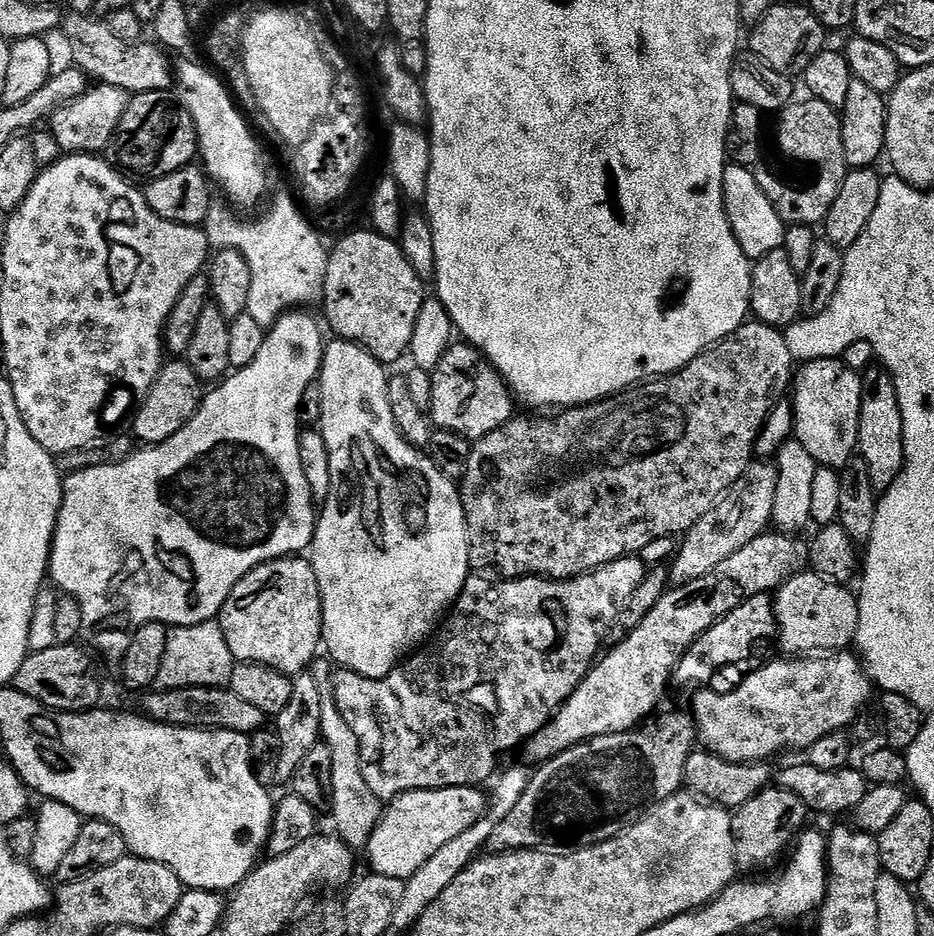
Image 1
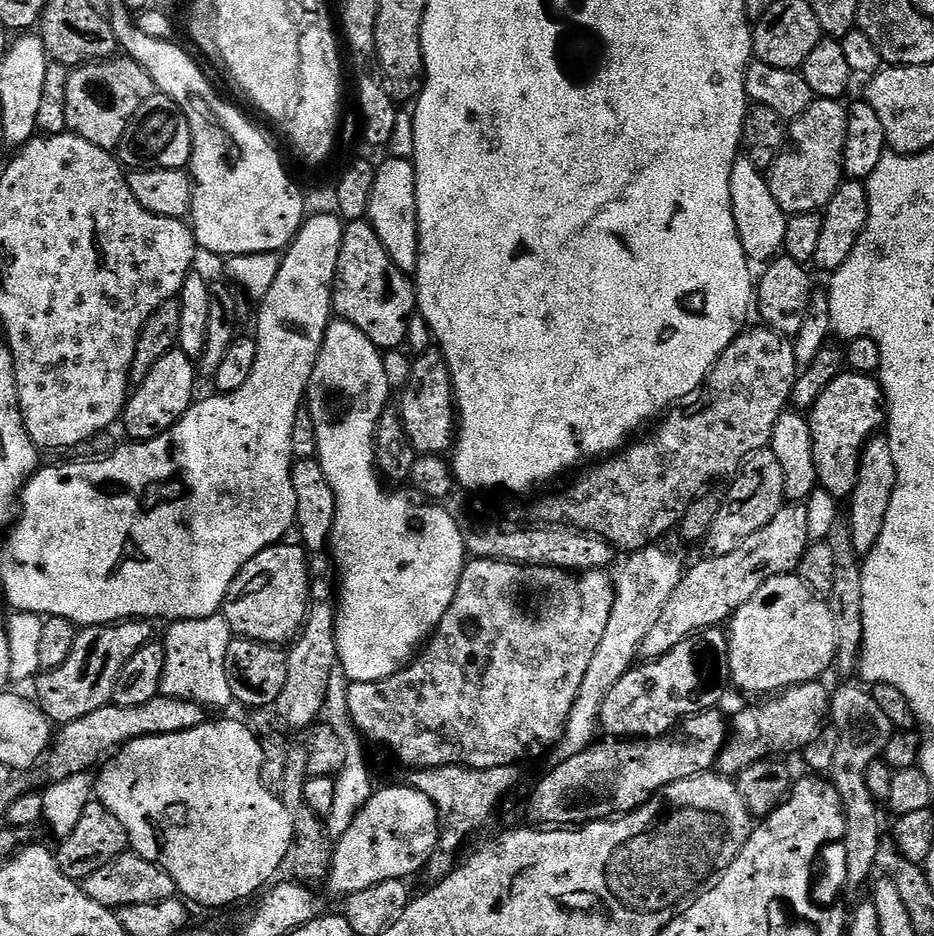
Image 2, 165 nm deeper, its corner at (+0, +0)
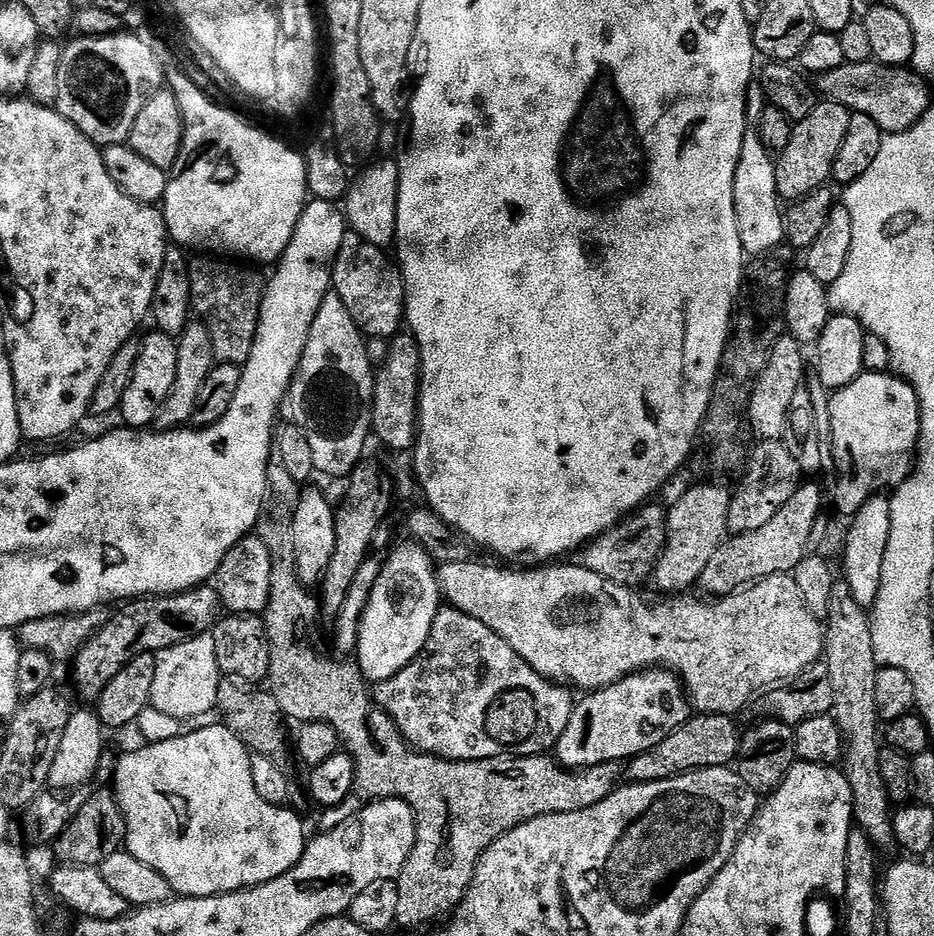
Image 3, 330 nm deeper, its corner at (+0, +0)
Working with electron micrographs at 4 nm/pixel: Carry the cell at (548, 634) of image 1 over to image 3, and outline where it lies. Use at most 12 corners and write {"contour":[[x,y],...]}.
{"contour":[[451,606],[375,685],[413,748],[538,756],[574,707]]}

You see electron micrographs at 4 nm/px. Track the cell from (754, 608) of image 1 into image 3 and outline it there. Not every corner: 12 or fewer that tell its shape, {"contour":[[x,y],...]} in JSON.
{"contour":[[667,668],[589,691],[554,747],[569,770],[627,762],[690,718]]}

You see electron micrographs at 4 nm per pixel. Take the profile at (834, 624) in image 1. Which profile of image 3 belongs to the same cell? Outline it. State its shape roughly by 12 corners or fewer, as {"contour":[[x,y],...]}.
{"contour":[[579,563],[438,568],[537,676],[735,717],[821,659],[791,574],[643,604]]}

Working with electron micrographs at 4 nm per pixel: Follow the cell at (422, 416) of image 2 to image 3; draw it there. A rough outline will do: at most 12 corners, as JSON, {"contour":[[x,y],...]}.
{"contour":[[391,337],[379,365],[372,432],[407,453],[416,443],[420,351]]}

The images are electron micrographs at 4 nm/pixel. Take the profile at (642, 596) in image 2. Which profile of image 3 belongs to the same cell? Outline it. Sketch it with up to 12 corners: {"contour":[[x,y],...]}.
{"contour":[[696,482],[668,513],[651,579],[687,591],[728,539],[732,492]]}

